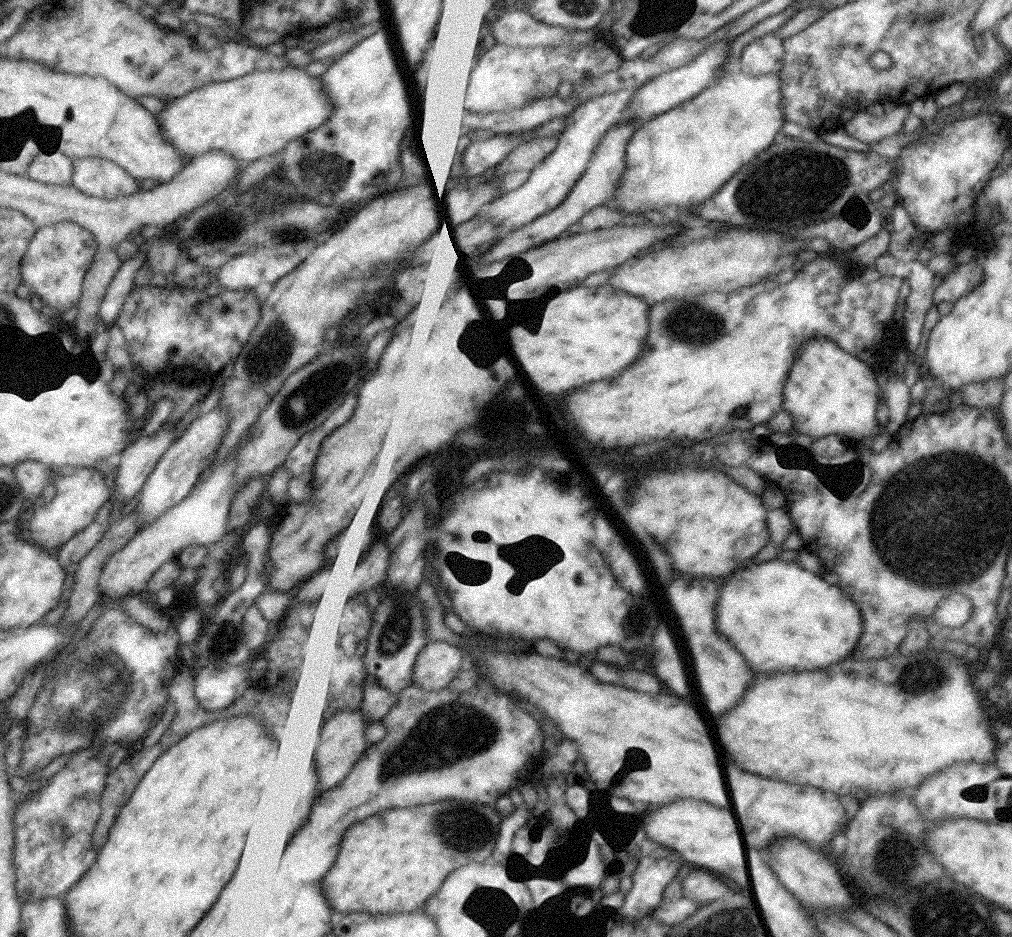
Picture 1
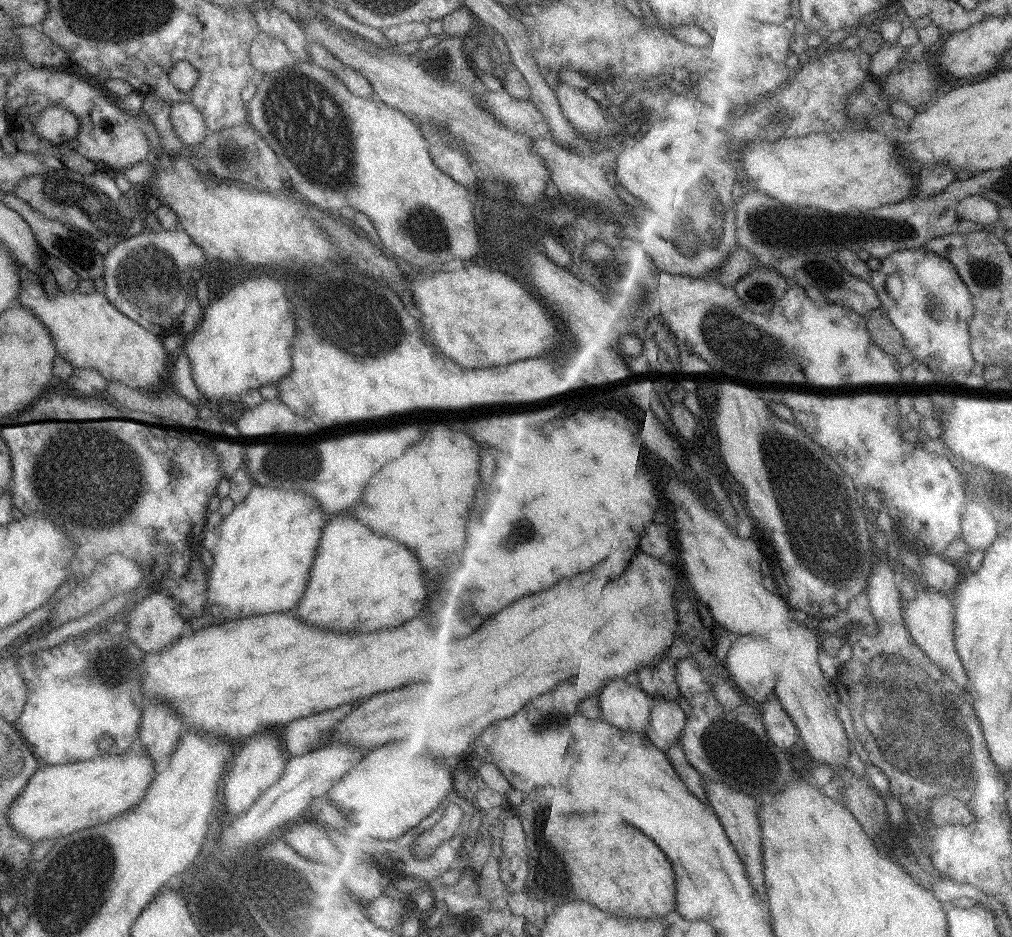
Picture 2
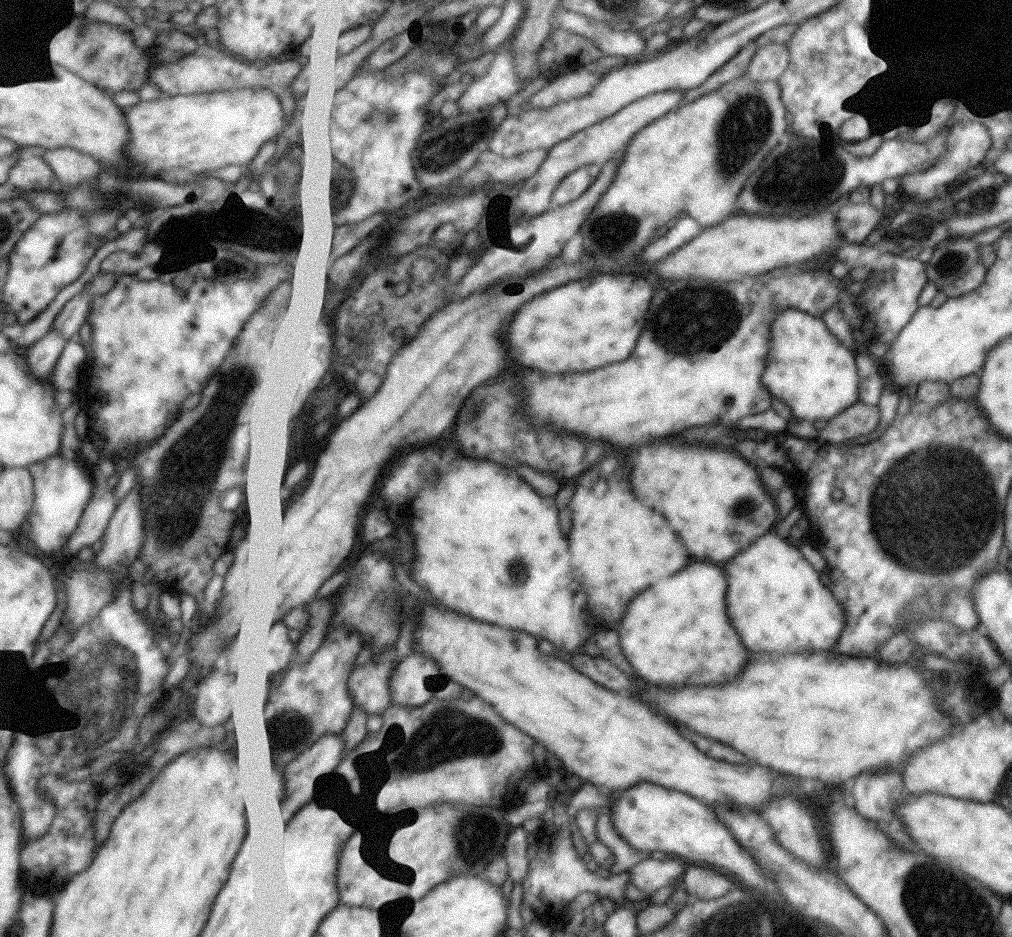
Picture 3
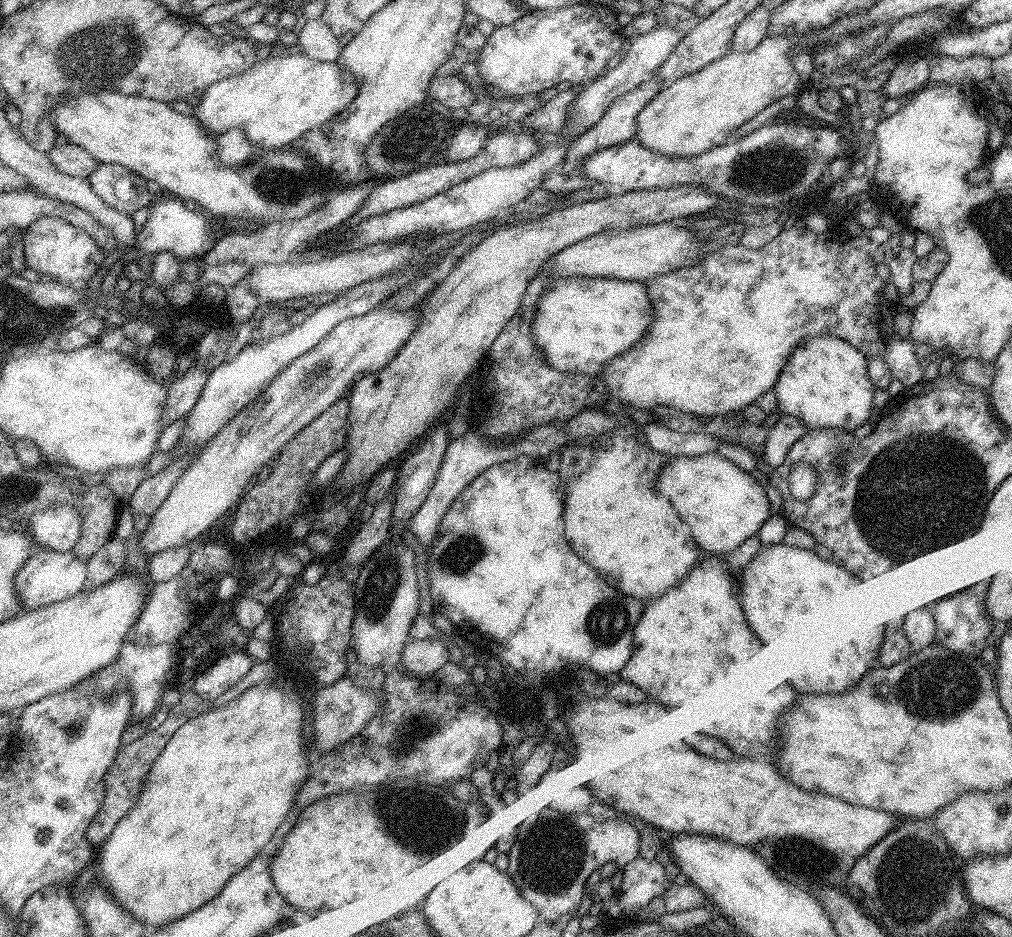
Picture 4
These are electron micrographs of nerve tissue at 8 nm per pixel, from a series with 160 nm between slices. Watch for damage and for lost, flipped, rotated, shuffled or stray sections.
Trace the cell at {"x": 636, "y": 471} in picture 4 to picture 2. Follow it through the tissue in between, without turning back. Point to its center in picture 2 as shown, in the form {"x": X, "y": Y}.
{"x": 423, "y": 499}

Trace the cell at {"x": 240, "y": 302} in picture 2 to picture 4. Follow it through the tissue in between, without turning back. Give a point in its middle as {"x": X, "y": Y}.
{"x": 825, "y": 383}

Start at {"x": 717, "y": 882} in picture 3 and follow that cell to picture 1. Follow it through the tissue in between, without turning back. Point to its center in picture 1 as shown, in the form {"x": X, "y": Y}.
{"x": 698, "y": 887}

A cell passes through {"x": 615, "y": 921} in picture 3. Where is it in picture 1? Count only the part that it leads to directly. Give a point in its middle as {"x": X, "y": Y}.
{"x": 651, "y": 875}

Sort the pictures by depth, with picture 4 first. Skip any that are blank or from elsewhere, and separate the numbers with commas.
4, 1, 3, 2

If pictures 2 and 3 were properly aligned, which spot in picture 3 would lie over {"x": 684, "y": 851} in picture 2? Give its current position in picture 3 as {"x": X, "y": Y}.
{"x": 337, "y": 833}

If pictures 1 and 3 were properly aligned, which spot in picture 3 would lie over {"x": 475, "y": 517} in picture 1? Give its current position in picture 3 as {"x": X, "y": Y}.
{"x": 468, "y": 524}

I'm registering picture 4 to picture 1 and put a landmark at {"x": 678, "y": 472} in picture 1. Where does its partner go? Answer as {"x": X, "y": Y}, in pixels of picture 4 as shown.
{"x": 673, "y": 443}

